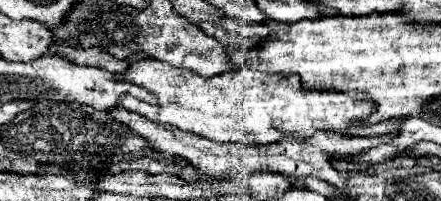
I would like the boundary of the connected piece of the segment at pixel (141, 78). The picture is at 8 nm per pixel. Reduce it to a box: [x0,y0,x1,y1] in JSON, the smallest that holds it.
[117,60,377,144]

